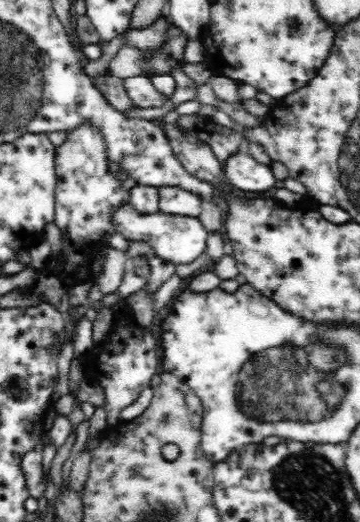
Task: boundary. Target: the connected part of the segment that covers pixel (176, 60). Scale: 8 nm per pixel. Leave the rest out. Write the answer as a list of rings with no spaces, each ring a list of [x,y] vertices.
[[[167,18],[167,23],[169,23],[169,26],[167,26],[167,38],[165,38],[165,42],[161,44],[161,50],[152,50],[152,48],[143,48],[143,50],[141,50],[143,57],[145,57],[145,72],[142,76],[146,78],[172,76],[172,69],[177,68],[183,70],[185,65],[189,63],[184,59],[185,48],[189,41],[188,34],[185,34],[181,28],[170,22],[169,18]]]

